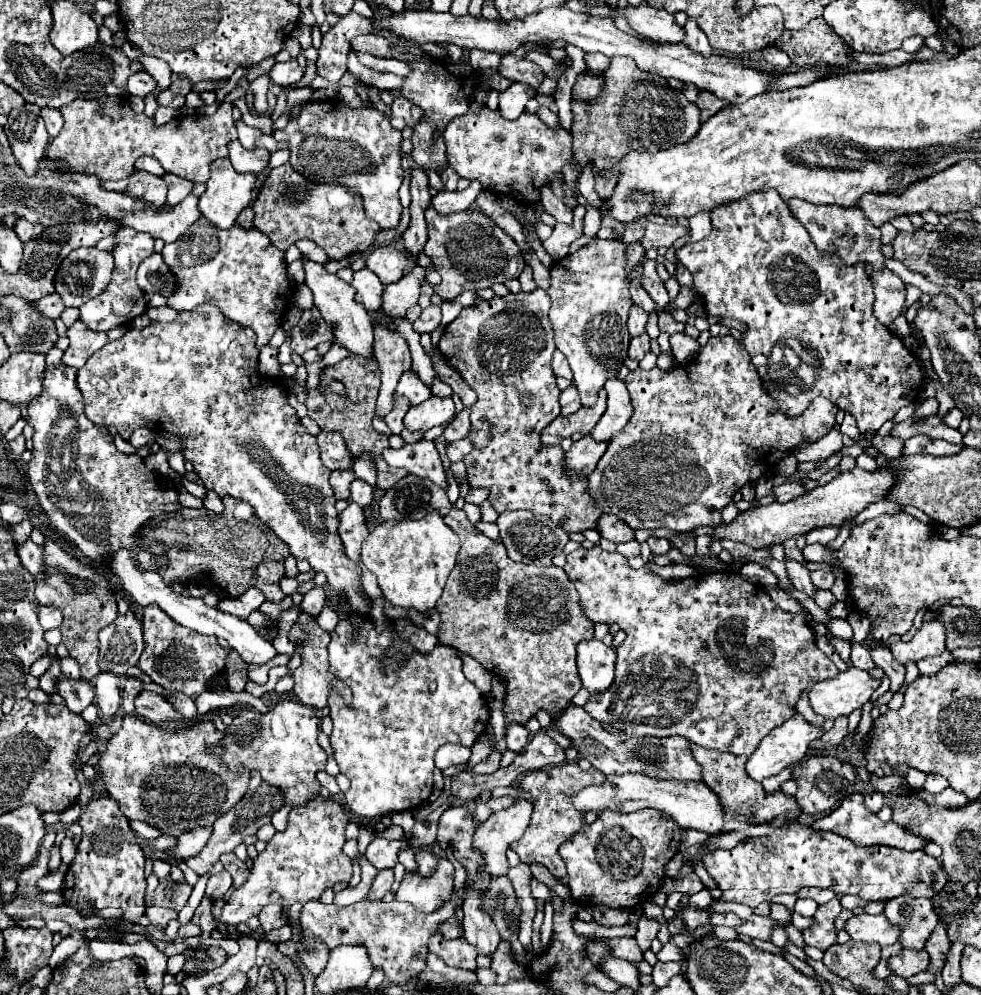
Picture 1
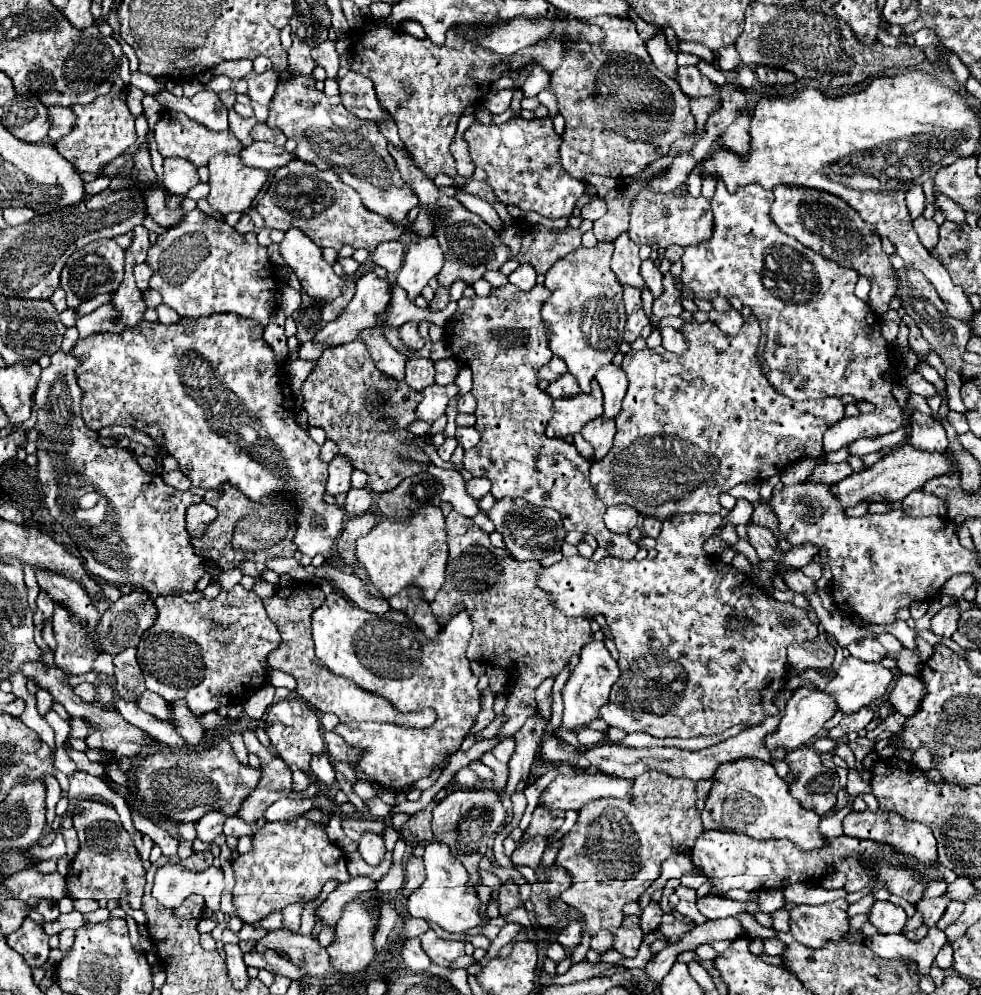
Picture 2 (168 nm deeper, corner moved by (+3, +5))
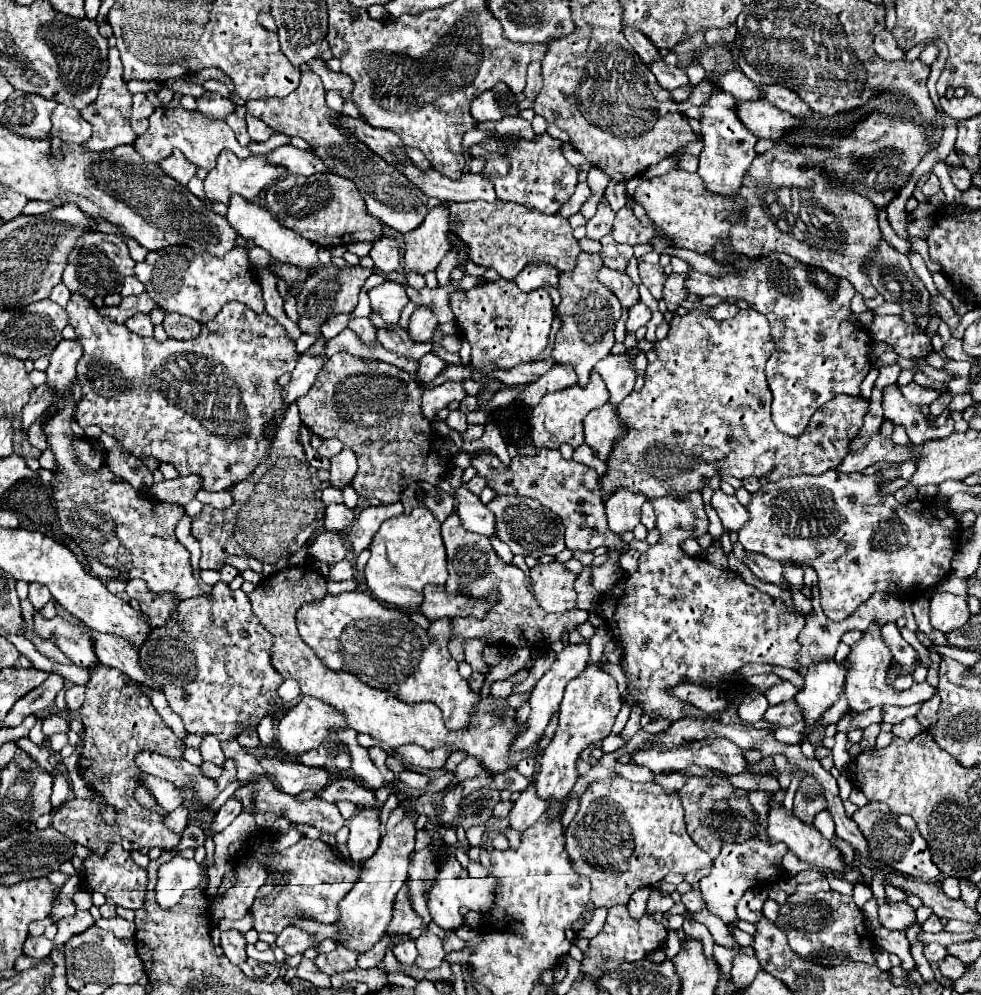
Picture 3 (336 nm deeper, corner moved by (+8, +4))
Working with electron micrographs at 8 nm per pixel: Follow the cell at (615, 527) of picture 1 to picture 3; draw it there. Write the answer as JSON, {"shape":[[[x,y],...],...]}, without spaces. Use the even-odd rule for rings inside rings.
{"shape":[[[617,490],[611,498],[605,500],[605,512],[609,528],[617,534],[633,530],[641,522],[641,506],[647,498],[631,490]]]}

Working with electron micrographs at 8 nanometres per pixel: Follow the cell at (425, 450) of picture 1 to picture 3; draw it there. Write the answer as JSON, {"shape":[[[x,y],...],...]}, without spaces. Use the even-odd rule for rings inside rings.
{"shape":[[[459,486],[453,490],[453,496],[457,500],[457,516],[465,530],[477,532],[483,536],[495,536],[495,516],[487,506],[481,504],[479,496],[471,494],[465,486]]]}

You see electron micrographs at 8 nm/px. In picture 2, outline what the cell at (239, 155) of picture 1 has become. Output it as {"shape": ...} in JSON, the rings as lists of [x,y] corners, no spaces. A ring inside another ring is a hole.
{"shape":[[[252,143],[242,149],[240,157],[244,165],[256,169],[278,169],[288,165],[288,161],[298,159],[296,153],[288,153],[284,147],[276,147],[272,143]]]}

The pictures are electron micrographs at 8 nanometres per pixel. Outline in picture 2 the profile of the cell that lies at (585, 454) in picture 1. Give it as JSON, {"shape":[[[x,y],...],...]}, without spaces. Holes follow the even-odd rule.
{"shape":[[[596,417],[590,423],[586,423],[584,429],[582,429],[582,437],[596,451],[596,461],[600,461],[612,449],[612,439],[616,435],[614,419],[608,419],[608,421],[602,421],[602,419],[604,417]]]}

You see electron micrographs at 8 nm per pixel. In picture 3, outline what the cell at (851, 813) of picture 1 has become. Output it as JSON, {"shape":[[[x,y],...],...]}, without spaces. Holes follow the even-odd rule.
{"shape":[[[869,802],[867,806],[859,808],[853,814],[853,822],[859,826],[863,836],[869,842],[871,858],[885,866],[889,866],[895,872],[919,878],[923,882],[931,882],[935,876],[939,876],[939,868],[931,860],[931,852],[923,836],[919,834],[917,822],[911,816],[897,816],[891,814],[891,810],[883,802]]]}

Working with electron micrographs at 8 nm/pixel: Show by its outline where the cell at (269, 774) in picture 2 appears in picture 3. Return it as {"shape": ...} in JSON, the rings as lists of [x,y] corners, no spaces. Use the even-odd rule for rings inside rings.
{"shape":[[[261,758],[259,764],[265,768],[269,776],[273,776],[279,782],[279,788],[285,794],[299,794],[303,790],[321,790],[329,780],[327,768],[315,770],[305,764],[279,758]]]}

